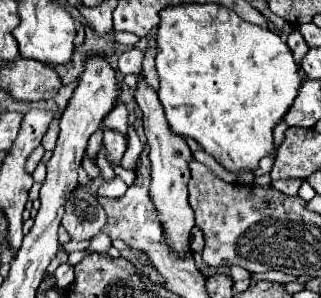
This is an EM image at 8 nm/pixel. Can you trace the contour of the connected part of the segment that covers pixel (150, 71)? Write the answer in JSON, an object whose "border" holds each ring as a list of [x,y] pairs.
{"border":[[[150,48],[146,54],[144,54],[144,60],[142,60],[142,68],[144,68],[144,76],[148,80],[148,84],[158,90],[158,72],[156,72],[156,66],[154,66],[154,58],[156,58],[158,50],[156,48]]]}

